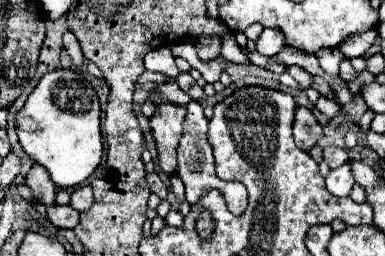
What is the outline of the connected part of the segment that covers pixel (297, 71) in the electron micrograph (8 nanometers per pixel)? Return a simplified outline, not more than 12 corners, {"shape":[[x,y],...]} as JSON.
{"shape":[[291,65],[287,67],[293,79],[301,83],[301,89],[309,89],[313,83],[303,67]]}

